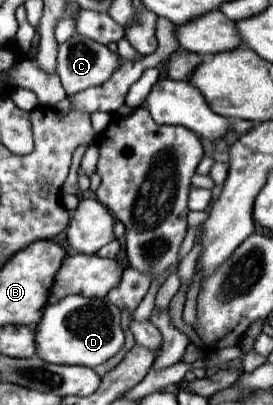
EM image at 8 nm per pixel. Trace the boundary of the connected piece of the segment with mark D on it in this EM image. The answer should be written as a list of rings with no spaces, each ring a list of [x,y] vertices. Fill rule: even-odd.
[[[69,295],[57,303],[49,303],[35,327],[35,357],[47,363],[97,367],[111,359],[125,343],[121,329],[121,313],[107,299],[87,299]]]

